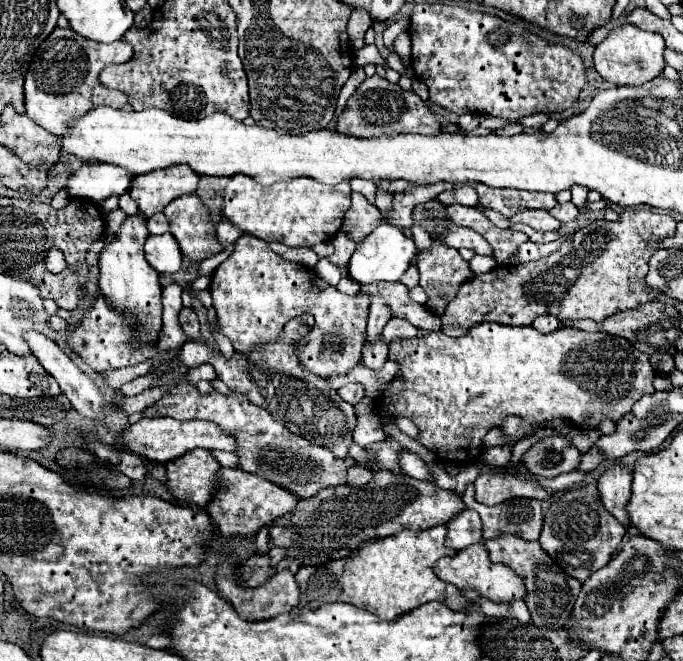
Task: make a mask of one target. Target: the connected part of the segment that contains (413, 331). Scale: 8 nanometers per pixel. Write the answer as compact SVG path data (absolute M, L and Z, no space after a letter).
M391 318L387 324L385 324L385 328L383 328L383 336L385 336L385 340L391 344L391 340L395 340L395 338L413 338L413 336L417 336L419 334L419 330L413 326L413 324L409 324L407 320L401 320L401 318Z

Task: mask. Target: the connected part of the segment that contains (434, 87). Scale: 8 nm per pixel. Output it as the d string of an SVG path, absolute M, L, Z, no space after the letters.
M417 4L411 14L411 40L413 54L411 66L419 80L423 80L429 88L431 102L439 104L453 114L483 114L495 116L503 120L519 122L523 116L545 112L563 112L577 102L577 96L585 84L585 68L577 52L549 44L539 38L535 44L527 42L527 38L515 34L515 22L507 22L503 18L481 14L467 10L463 6L453 4Z

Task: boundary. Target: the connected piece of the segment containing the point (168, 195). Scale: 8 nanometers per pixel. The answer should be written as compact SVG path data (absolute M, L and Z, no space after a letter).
M177 164L165 170L135 176L129 192L139 204L143 216L147 218L157 212L163 212L171 200L181 198L185 194L193 194L197 190L197 184L199 174L185 164Z

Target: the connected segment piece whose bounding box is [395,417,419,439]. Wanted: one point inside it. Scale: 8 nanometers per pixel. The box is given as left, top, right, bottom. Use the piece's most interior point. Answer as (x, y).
(405, 425)

